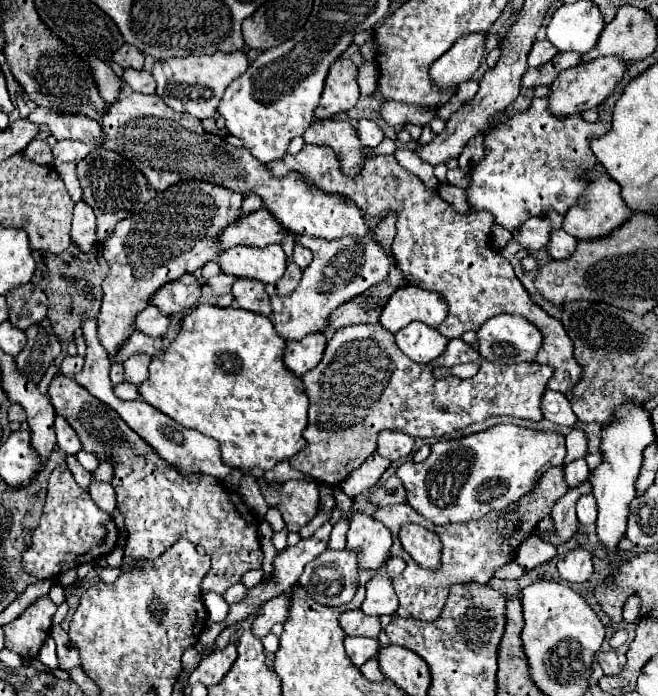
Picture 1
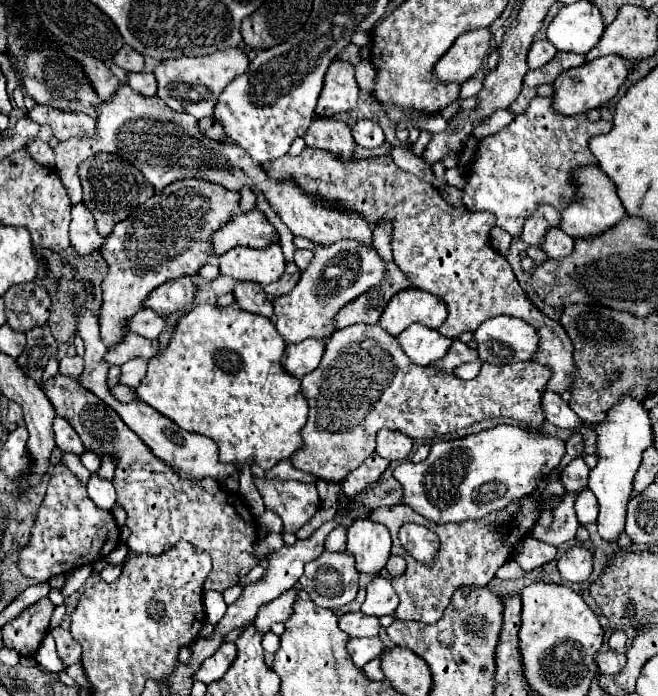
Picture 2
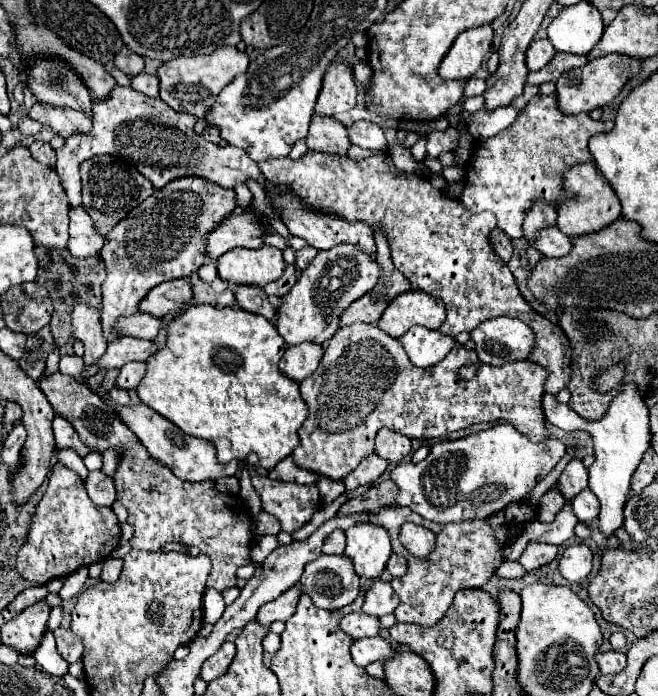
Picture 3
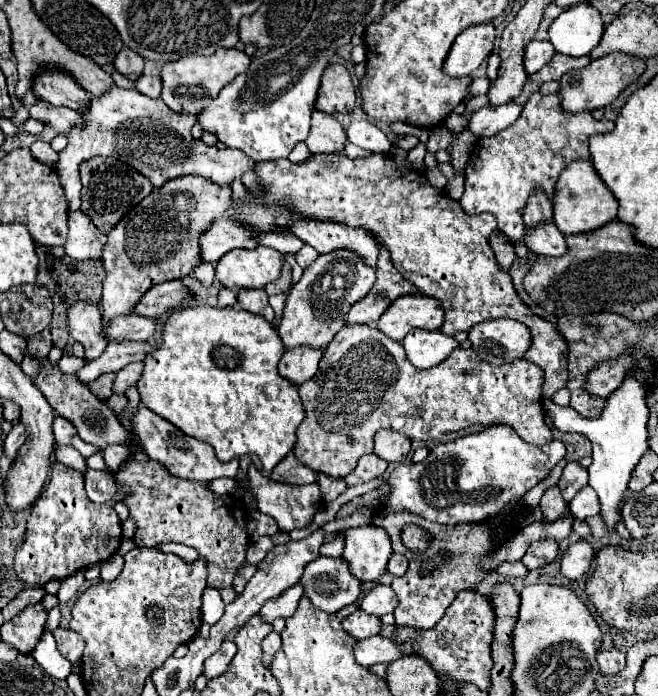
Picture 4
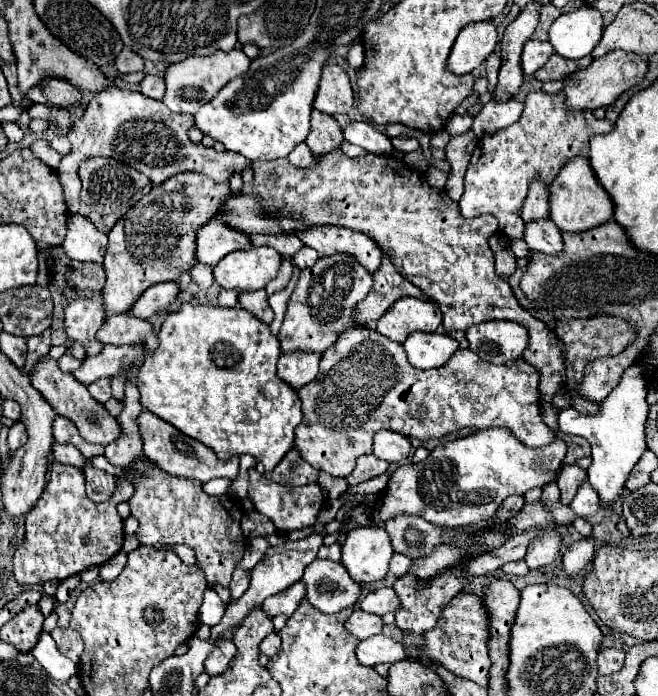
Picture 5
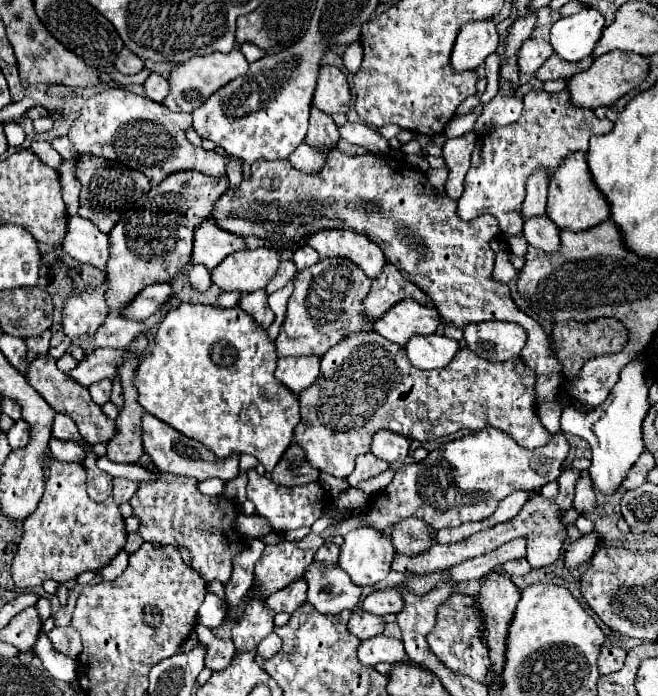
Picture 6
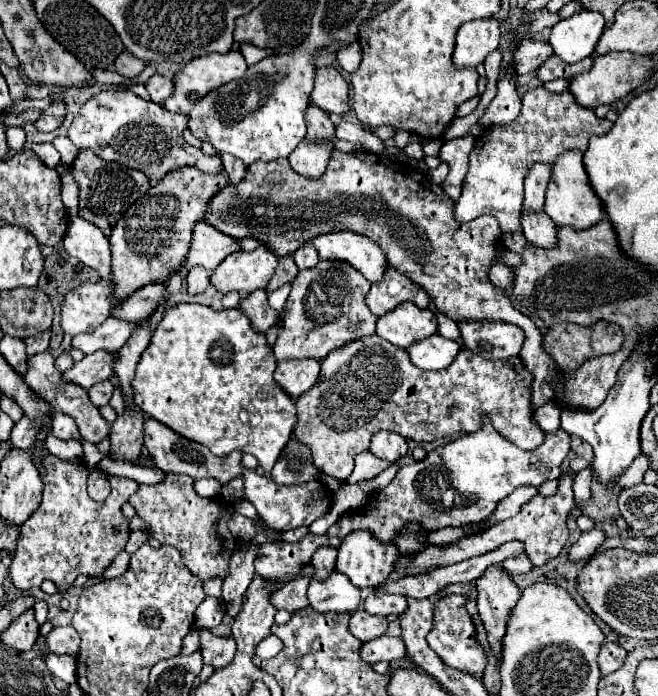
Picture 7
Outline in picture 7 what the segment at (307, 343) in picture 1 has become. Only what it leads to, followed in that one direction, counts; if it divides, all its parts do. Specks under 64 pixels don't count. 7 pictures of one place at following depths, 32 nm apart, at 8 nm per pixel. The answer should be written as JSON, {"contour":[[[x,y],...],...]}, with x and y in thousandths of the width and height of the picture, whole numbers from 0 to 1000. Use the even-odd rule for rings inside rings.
{"contour":[[[465,514],[465,517],[426,517],[416,534],[416,546],[422,555],[441,566],[447,575],[462,566],[474,552],[480,552],[486,534],[486,520]]]}

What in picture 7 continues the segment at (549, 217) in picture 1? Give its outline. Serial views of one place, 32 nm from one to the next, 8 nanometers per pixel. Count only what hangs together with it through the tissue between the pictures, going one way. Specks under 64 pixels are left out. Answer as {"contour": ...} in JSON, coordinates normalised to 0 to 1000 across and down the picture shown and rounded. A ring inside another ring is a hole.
{"contour":[[[815,233],[796,259],[796,299],[821,305],[827,299],[827,282],[830,282],[830,264],[836,259],[836,239]]]}

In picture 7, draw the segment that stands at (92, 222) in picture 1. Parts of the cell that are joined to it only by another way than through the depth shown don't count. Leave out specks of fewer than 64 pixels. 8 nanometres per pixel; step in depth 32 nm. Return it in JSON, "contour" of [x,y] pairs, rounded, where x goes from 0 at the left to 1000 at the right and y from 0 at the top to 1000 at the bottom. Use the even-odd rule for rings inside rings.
{"contour":[[[122,310],[106,313],[103,333],[100,333],[94,351],[106,368],[112,368],[125,379],[143,385],[155,397],[155,402],[164,411],[170,411],[164,342],[143,322],[134,322]]]}

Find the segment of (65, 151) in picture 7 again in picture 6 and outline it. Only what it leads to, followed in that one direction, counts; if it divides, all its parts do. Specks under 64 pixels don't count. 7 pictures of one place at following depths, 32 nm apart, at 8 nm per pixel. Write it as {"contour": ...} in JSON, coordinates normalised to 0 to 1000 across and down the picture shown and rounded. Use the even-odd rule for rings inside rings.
{"contour":[[[102,195],[85,197],[78,208],[97,230],[106,228],[116,221],[116,216]]]}

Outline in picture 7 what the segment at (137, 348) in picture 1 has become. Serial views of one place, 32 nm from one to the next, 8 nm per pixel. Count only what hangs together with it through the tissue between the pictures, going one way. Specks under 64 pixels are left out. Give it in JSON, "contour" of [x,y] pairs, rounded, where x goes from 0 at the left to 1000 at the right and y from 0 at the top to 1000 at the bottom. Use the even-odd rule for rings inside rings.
{"contour":[[[164,506],[134,509],[134,511],[128,511],[128,517],[116,520],[103,534],[97,534],[97,546],[134,560],[170,537],[173,520],[176,517]]]}

